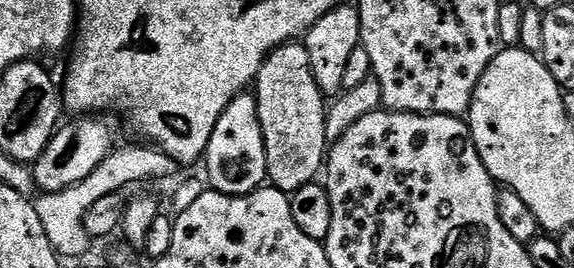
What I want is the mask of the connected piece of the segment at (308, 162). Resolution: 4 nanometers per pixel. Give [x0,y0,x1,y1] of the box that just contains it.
[253,42,329,194]

